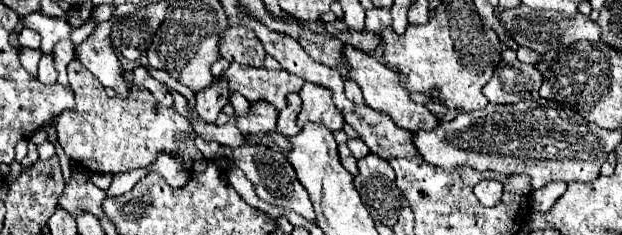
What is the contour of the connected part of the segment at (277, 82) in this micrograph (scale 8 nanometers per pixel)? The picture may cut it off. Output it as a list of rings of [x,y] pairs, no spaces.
[[[266,56],[264,66],[252,68],[242,64],[230,64],[230,68],[216,80],[228,80],[228,90],[242,94],[248,102],[270,102],[282,110],[288,102],[286,96],[298,92],[304,84],[302,78],[286,72],[272,56]]]

